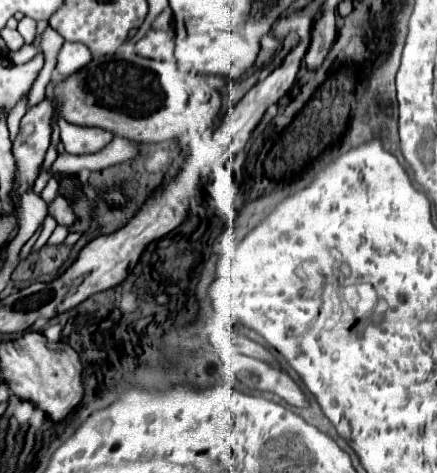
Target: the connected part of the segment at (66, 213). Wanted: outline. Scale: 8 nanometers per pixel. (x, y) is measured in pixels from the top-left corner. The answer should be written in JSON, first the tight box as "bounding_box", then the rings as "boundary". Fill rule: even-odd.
{"bounding_box":[48,196,74,226],"boundary":[[[60,196],[48,206],[48,214],[52,214],[56,218],[56,222],[62,224],[62,226],[74,224],[74,212],[72,212],[70,204],[64,198],[60,198]]]}

